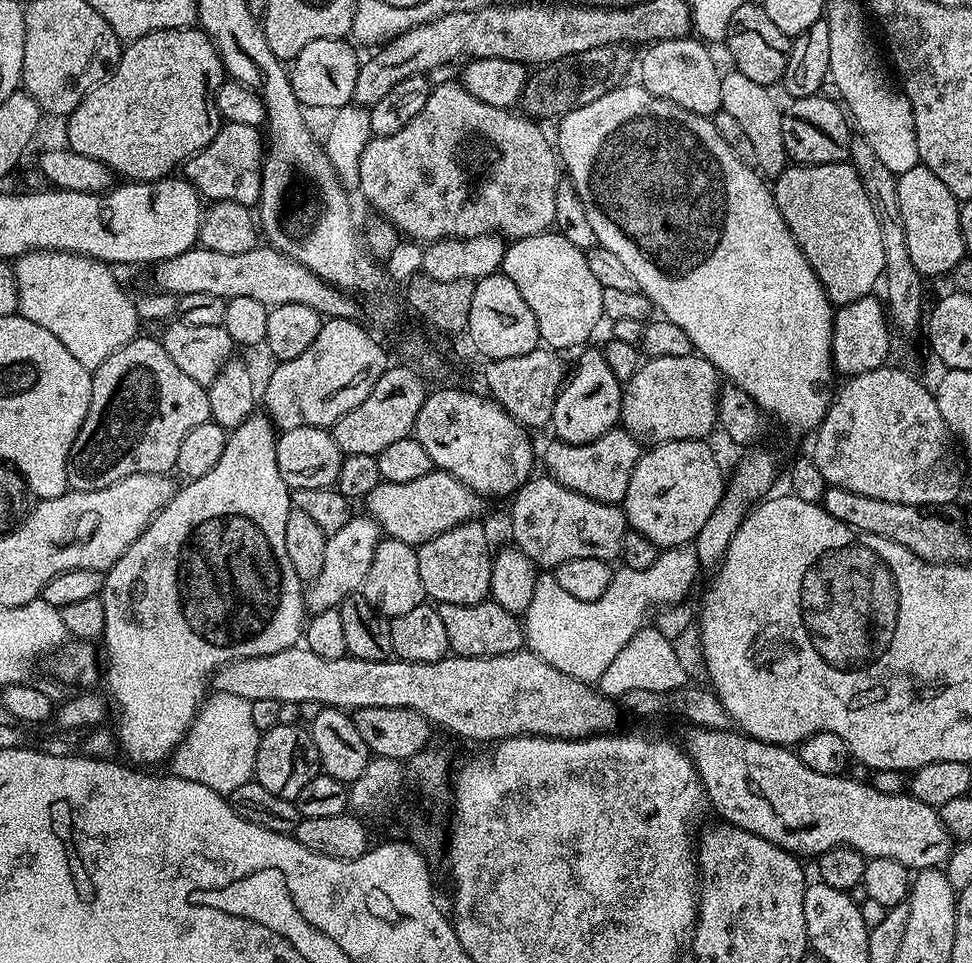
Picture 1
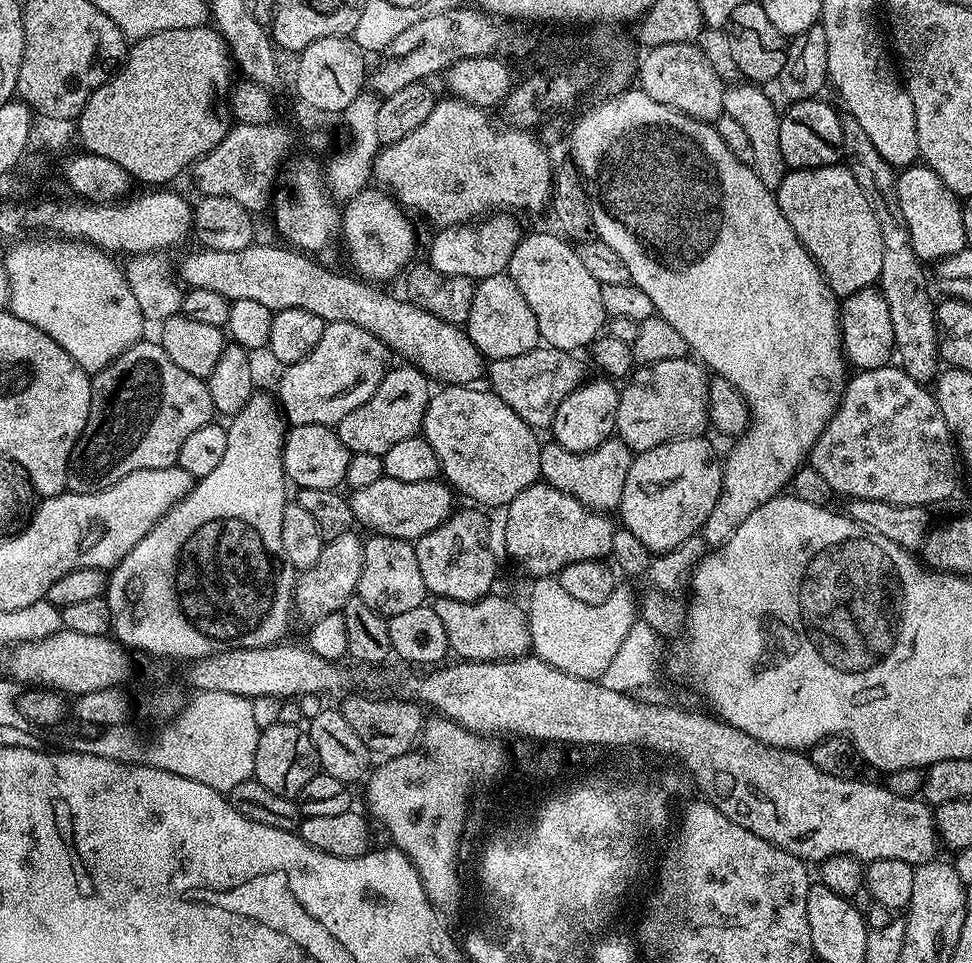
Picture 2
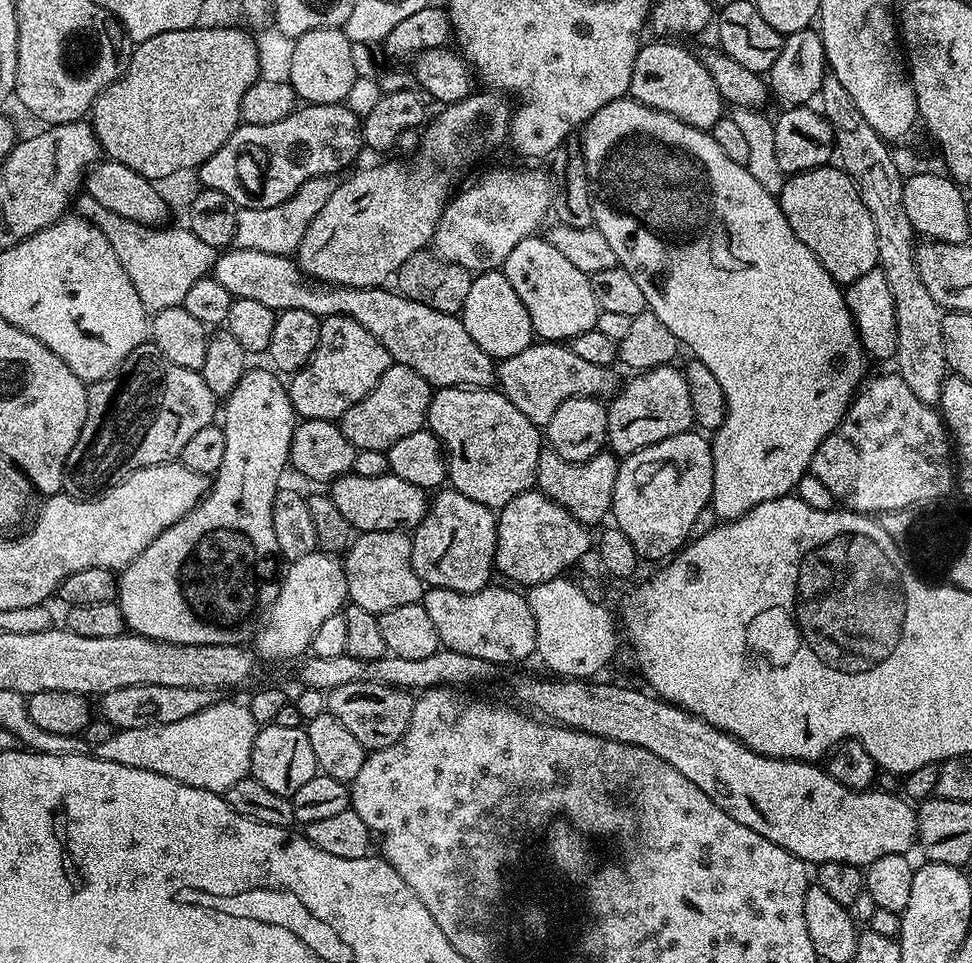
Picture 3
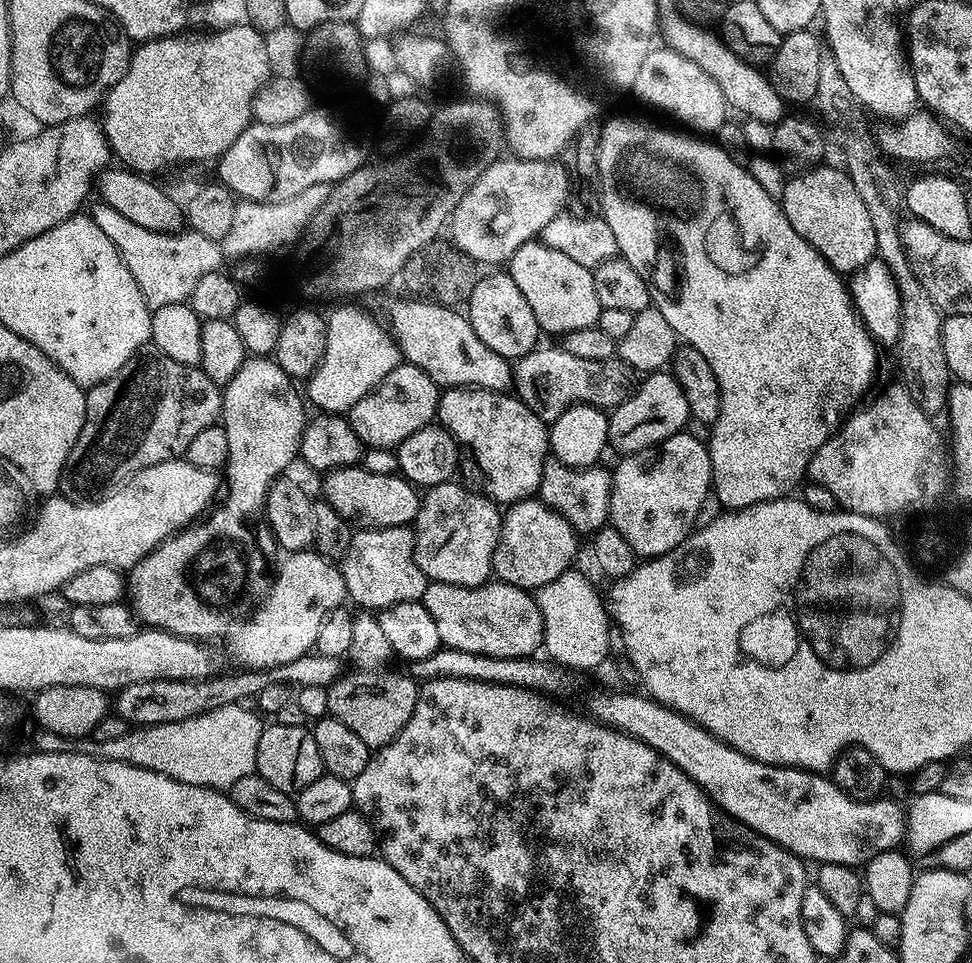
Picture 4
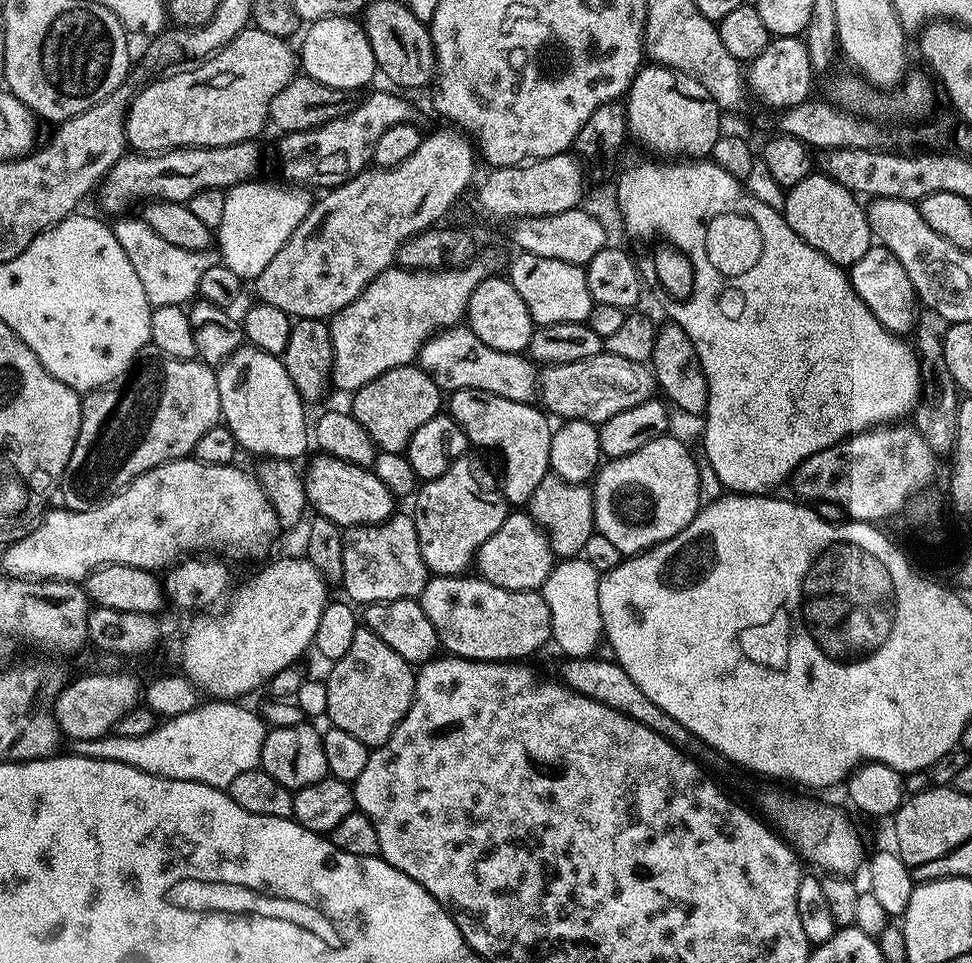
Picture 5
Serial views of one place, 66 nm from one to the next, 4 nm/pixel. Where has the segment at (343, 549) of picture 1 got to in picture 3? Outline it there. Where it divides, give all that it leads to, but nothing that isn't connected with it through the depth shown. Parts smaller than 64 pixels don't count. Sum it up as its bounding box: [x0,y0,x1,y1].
[255,550,348,660]

